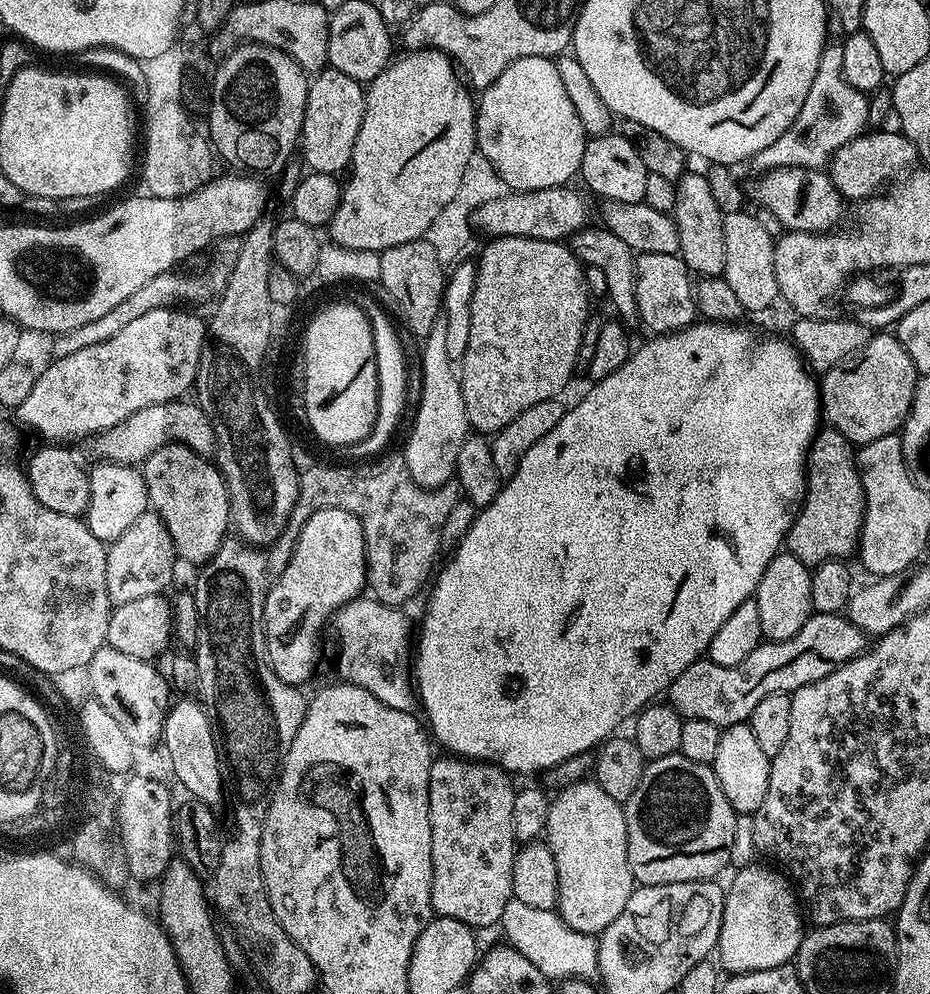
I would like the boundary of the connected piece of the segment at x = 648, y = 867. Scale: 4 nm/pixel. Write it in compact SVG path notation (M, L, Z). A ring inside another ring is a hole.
M679 754L649 760L644 765L638 790L623 801L622 807L626 818L630 870L637 885L716 880L719 872L732 864L738 813L730 806L726 794L722 794L722 786L711 766L690 762L690 758Z

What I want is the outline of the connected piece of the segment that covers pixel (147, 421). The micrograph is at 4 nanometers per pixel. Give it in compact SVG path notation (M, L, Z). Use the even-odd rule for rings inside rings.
M179 399L172 400L168 404L146 406L146 410L138 410L138 414L130 414L130 418L126 418L126 422L118 422L118 426L101 432L99 436L95 437L94 444L97 444L100 448L104 448L105 454L108 455L105 457L114 464L143 465L144 461L150 458L150 454L154 454L167 443L186 444L189 448L195 450L199 456L211 457L218 448L214 422L201 410L199 404L195 402L184 403L183 399Z

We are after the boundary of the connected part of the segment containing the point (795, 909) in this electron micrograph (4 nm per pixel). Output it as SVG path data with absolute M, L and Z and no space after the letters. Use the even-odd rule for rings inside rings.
M753 862L739 869L725 889L716 956L720 966L731 975L780 968L799 955L804 937L799 895L783 871L765 865Z

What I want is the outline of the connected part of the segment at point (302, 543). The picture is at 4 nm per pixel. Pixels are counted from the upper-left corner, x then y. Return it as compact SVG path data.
M320 506L315 510L300 528L296 549L284 573L279 573L264 598L268 662L282 682L297 686L311 678L320 660L320 631L343 604L357 599L360 587L363 589L368 583L362 522L342 506Z

